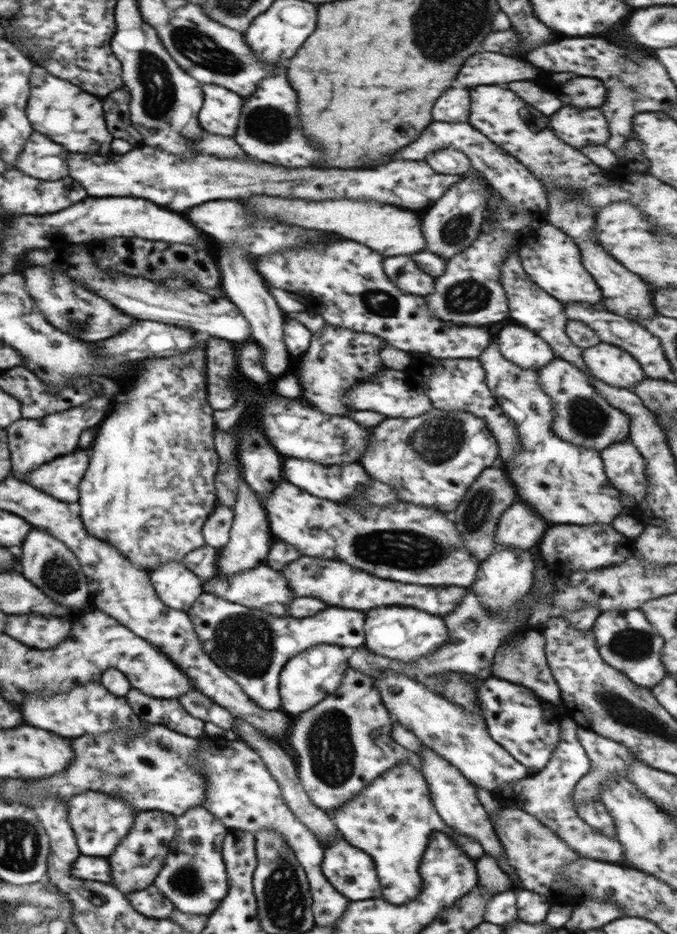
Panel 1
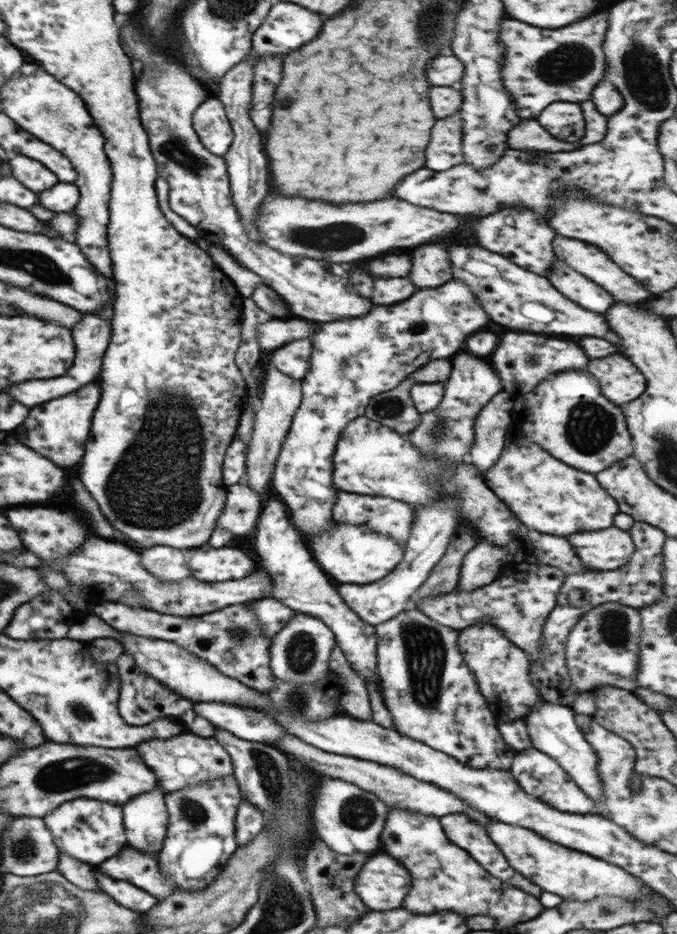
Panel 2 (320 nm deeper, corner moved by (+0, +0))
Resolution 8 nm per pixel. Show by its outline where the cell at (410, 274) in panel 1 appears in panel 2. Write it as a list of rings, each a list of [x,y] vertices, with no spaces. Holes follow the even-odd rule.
[[[379,276],[374,280],[372,300],[376,304],[392,305],[411,298],[416,291],[409,277]]]

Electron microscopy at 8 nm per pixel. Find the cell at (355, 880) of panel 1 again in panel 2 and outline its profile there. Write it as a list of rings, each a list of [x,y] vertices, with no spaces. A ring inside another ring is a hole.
[[[386,853],[372,854],[355,880],[355,891],[372,910],[396,910],[410,890],[410,872]]]

